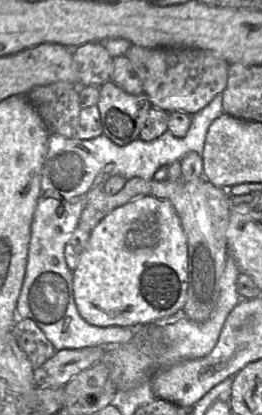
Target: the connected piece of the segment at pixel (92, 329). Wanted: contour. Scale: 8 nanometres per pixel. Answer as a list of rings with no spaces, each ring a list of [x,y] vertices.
[[[220,93],[206,107],[191,115],[191,124],[184,137],[177,138],[167,130],[153,141],[137,139],[125,146],[116,145],[104,134],[88,140],[49,135],[41,171],[40,195],[31,225],[26,272],[16,304],[16,318],[32,320],[56,351],[121,345],[132,341],[136,328],[97,327],[80,316],[73,296],[73,274],[65,261],[65,245],[78,227],[88,195],[94,188],[103,187],[114,175],[127,180],[134,177],[151,180],[159,168],[180,161],[190,152],[202,155],[208,128],[223,113]]]

